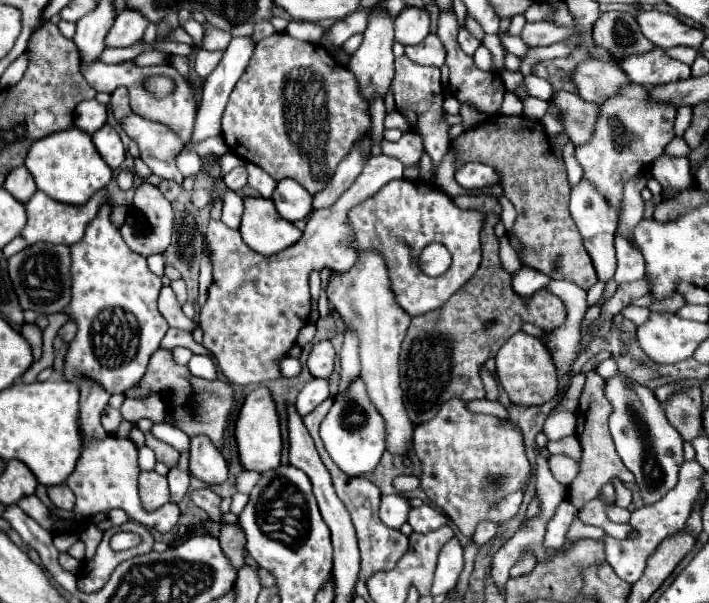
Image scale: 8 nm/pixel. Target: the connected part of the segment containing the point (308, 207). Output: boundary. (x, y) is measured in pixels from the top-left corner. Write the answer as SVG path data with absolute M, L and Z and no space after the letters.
M280 180L274 190L274 204L282 218L288 222L298 222L310 216L312 212L312 196L296 182L296 180Z

